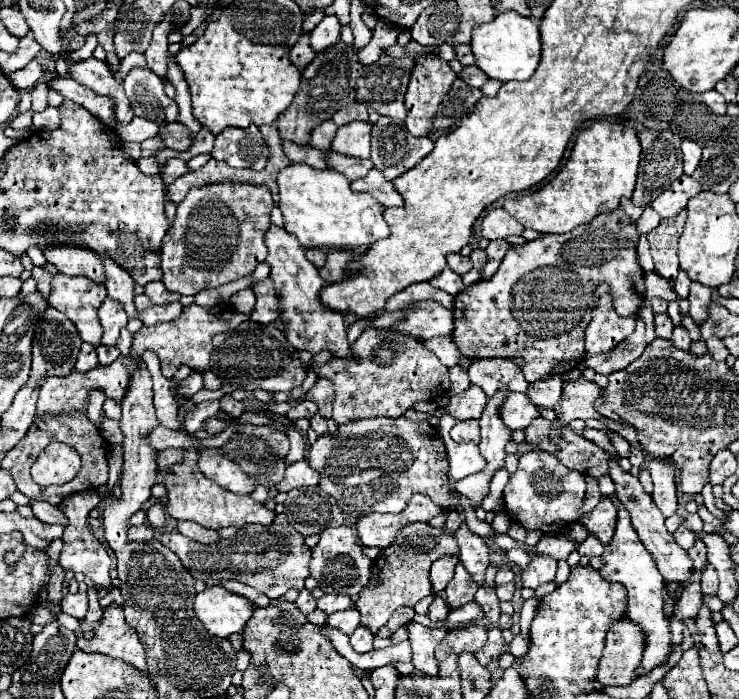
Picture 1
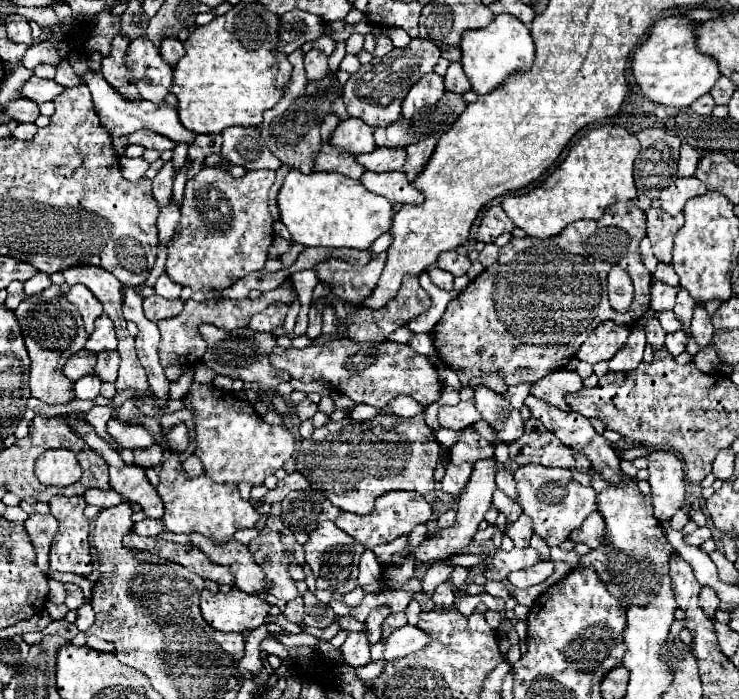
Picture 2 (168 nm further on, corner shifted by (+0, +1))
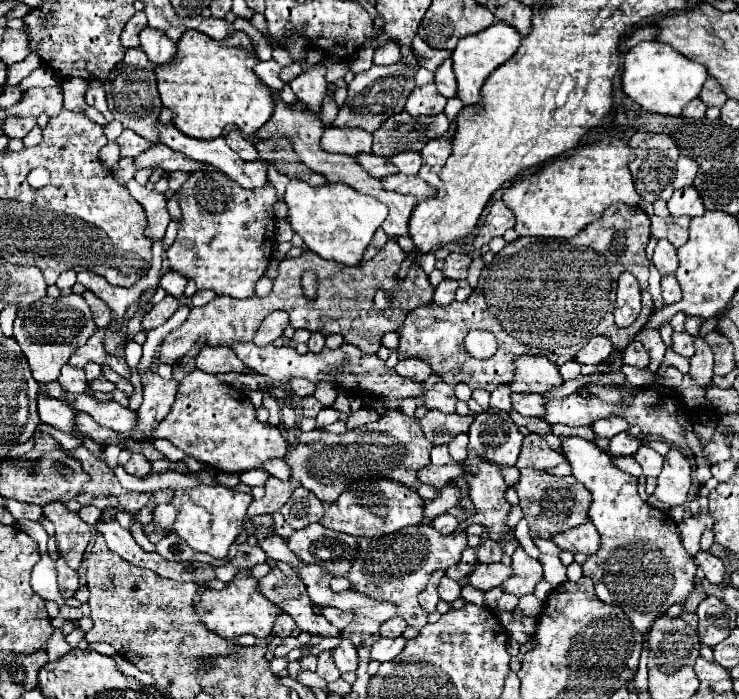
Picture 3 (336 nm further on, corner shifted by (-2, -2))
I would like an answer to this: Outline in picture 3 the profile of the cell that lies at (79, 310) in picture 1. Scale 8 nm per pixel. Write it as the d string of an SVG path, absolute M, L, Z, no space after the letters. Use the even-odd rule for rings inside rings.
M86 291L86 293L84 293L84 299L88 301L88 305L90 305L90 309L92 309L92 315L94 315L96 325L98 325L98 327L110 325L110 321L112 321L112 311L110 311L110 307L108 307L100 297L96 297L92 291Z

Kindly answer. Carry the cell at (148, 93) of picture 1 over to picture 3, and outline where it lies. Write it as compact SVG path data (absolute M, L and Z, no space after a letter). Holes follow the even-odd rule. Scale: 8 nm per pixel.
M152 27L142 29L140 43L142 43L142 51L148 55L148 59L154 65L162 65L164 61L170 61L176 53L176 43L164 31Z

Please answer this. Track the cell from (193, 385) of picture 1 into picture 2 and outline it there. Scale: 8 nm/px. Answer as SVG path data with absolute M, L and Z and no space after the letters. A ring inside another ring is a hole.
M184 372L176 382L170 384L170 398L184 398L190 390L190 384L192 384L192 374Z

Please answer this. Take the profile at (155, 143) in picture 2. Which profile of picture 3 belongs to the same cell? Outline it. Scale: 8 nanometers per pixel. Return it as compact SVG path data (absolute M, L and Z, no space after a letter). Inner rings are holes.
M128 129L122 131L122 135L116 139L116 143L120 145L120 157L136 157L150 147L150 143L144 137L140 137Z

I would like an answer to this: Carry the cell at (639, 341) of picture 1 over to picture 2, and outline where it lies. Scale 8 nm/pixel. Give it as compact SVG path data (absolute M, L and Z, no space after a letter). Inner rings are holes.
M636 328L630 332L626 346L622 346L622 350L608 362L610 370L634 370L640 362L642 362L642 352L646 346L646 332L642 328Z

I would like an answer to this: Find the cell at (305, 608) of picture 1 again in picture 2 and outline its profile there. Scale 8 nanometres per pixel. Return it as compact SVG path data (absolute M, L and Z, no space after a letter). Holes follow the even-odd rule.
M302 596L290 600L290 602L286 604L286 610L284 610L282 614L284 614L290 622L302 624L302 620L304 620L304 600L302 600Z

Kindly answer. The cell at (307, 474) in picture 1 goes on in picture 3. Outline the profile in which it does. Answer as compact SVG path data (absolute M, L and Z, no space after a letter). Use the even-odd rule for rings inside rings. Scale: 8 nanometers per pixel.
M268 477L264 489L266 489L266 495L262 499L256 499L250 503L248 507L248 517L254 517L254 515L264 515L264 513L274 513L274 511L280 511L280 507L290 499L292 491L300 487L298 481L294 479L288 479L288 481L280 481L276 477Z

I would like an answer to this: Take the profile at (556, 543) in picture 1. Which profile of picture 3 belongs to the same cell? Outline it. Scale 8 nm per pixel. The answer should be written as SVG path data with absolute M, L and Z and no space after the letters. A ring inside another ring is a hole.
M478 563L468 577L468 585L472 585L478 591L490 591L502 585L508 579L508 573L512 573L510 567L502 563L490 563L490 565Z

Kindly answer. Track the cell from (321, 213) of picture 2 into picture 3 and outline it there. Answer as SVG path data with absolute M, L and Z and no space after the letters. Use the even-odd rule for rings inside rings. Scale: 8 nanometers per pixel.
M290 179L286 187L284 201L288 205L288 219L298 233L306 247L320 255L322 259L336 261L342 265L358 265L362 261L362 255L374 235L374 231L382 225L382 221L388 215L388 209L384 203L376 201L374 197L356 193L356 189L336 183L336 185L322 185L322 187L308 187L304 181Z

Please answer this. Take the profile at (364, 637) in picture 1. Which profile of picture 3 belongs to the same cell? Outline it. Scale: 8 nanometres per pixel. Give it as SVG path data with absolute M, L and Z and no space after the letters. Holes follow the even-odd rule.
M342 639L340 645L336 649L332 649L332 657L334 657L334 665L340 669L340 673L356 671L358 653L356 653L356 647L350 645L348 639Z

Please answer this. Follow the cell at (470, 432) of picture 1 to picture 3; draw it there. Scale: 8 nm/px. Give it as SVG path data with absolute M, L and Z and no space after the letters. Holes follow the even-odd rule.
M488 461L480 463L478 475L466 475L472 501L476 501L478 515L470 517L470 521L486 527L486 533L490 539L502 543L502 549L506 555L512 555L516 551L516 539L504 541L506 533L512 533L512 527L506 523L510 513L510 503L504 499L506 483L502 479L502 473L496 469L496 465L488 465Z

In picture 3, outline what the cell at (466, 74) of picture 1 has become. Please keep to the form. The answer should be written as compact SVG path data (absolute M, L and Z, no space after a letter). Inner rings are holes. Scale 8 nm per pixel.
M444 59L442 65L436 69L434 83L436 83L440 95L454 97L454 93L456 93L456 79L454 79L454 71L452 71L452 61L450 59Z

